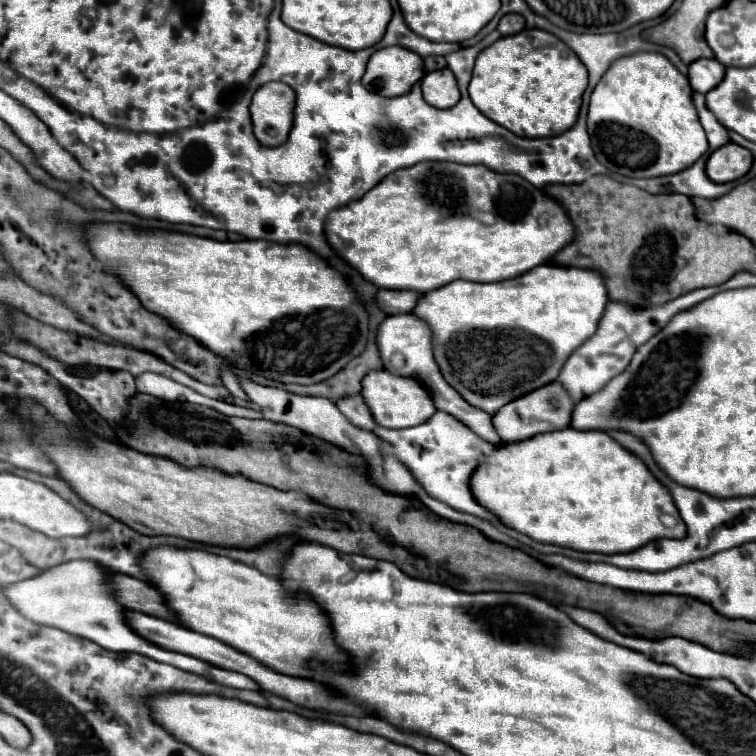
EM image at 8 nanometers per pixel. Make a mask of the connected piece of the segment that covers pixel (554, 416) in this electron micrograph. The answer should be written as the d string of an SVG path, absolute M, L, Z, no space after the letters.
M547 383L511 403L507 403L505 407L501 407L501 411L497 411L493 415L493 425L497 429L497 433L503 437L503 441L507 443L517 443L517 441L525 441L531 439L539 433L549 433L549 431L559 431L569 427L571 423L571 409L575 407L571 395L567 393L567 389L559 383Z

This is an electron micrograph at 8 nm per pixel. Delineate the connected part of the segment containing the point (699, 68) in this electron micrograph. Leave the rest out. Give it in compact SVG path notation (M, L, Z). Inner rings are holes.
M697 59L689 65L689 83L693 91L707 93L721 83L725 67L717 59Z

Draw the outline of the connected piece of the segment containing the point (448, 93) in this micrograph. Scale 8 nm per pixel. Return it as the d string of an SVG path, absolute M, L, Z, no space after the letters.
M449 67L427 73L421 81L421 89L423 89L425 101L437 109L449 109L461 97L455 75Z

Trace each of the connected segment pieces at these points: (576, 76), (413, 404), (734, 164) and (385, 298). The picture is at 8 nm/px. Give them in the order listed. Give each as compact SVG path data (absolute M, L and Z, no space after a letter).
M523 29L521 33L501 37L491 47L483 49L477 57L473 79L469 83L469 95L475 107L501 127L511 129L519 137L555 137L571 129L577 123L581 95L585 89L587 69L581 59L559 37L543 29Z
M377 369L365 375L361 395L365 397L375 421L387 429L415 427L427 421L437 411L435 403L431 403L431 393L421 383L415 383L415 379L403 379L401 375L393 375L387 369Z
M727 143L711 153L707 161L707 177L715 183L729 183L743 177L751 169L751 153L735 143Z
M381 289L377 293L377 303L387 315L397 313L409 313L415 309L417 299L421 299L421 293L415 291L395 291L395 289Z

